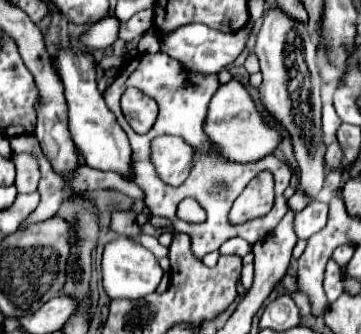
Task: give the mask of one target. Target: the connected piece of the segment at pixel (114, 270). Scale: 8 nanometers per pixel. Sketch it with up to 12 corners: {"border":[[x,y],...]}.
{"border":[[127,237],[107,243],[101,269],[111,299],[151,295],[157,257]]}

